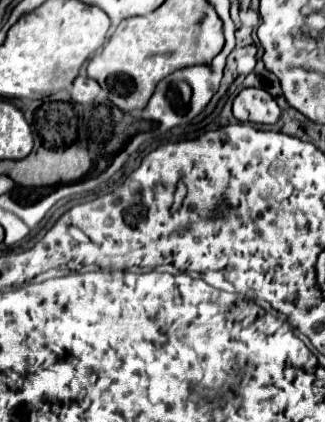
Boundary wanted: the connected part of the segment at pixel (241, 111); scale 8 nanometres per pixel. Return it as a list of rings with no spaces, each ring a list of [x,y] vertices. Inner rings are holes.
[[[243,89],[235,103],[233,115],[241,123],[259,123],[259,125],[273,125],[281,117],[281,109],[275,99],[265,89]]]

